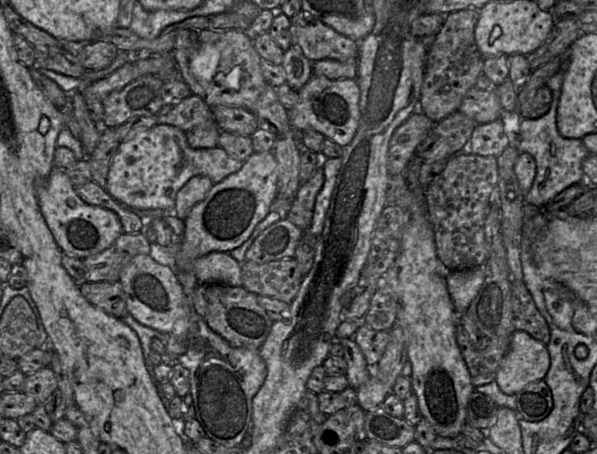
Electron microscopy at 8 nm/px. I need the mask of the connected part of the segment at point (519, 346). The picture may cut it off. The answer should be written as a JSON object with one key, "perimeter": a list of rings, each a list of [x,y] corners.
{"perimeter":[[[516,330],[511,336],[510,347],[498,366],[495,381],[503,393],[515,395],[527,384],[543,380],[549,370],[549,366],[550,356],[547,346],[528,333]]]}

